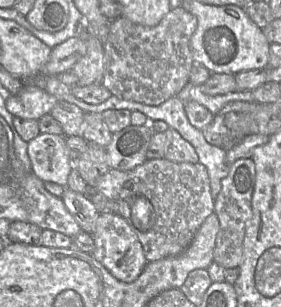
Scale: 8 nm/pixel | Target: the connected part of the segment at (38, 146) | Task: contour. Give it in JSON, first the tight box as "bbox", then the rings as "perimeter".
{"bbox":[27,133,74,187],"perimeter":[[[39,133],[27,143],[34,174],[43,182],[53,182],[67,187],[74,164],[69,156],[66,137],[63,134]]]}

